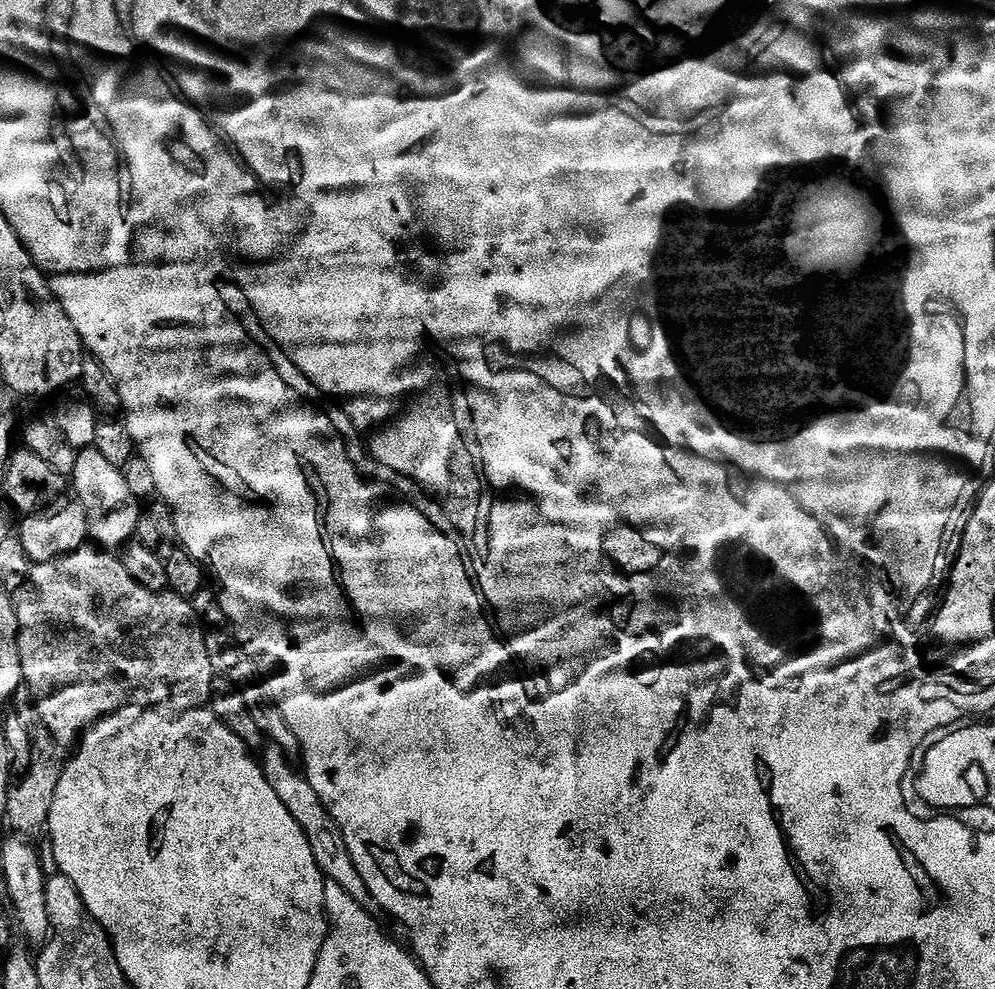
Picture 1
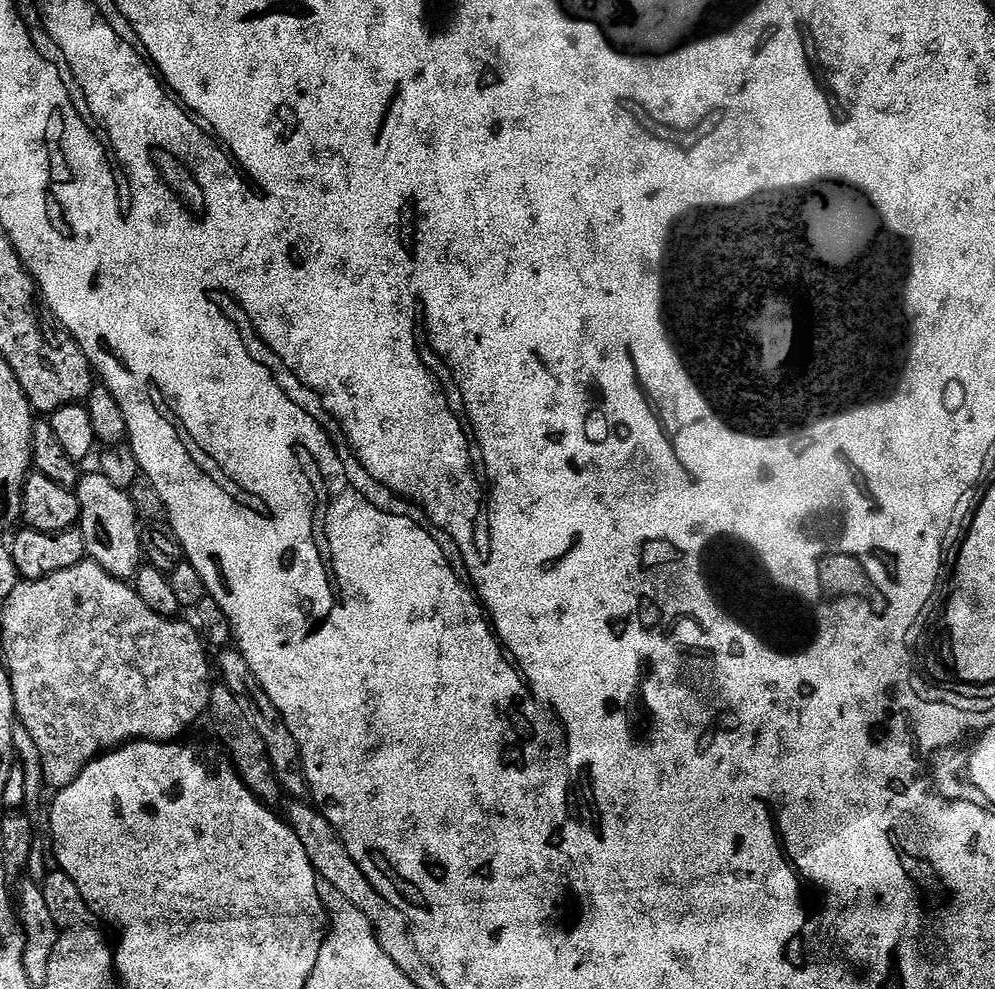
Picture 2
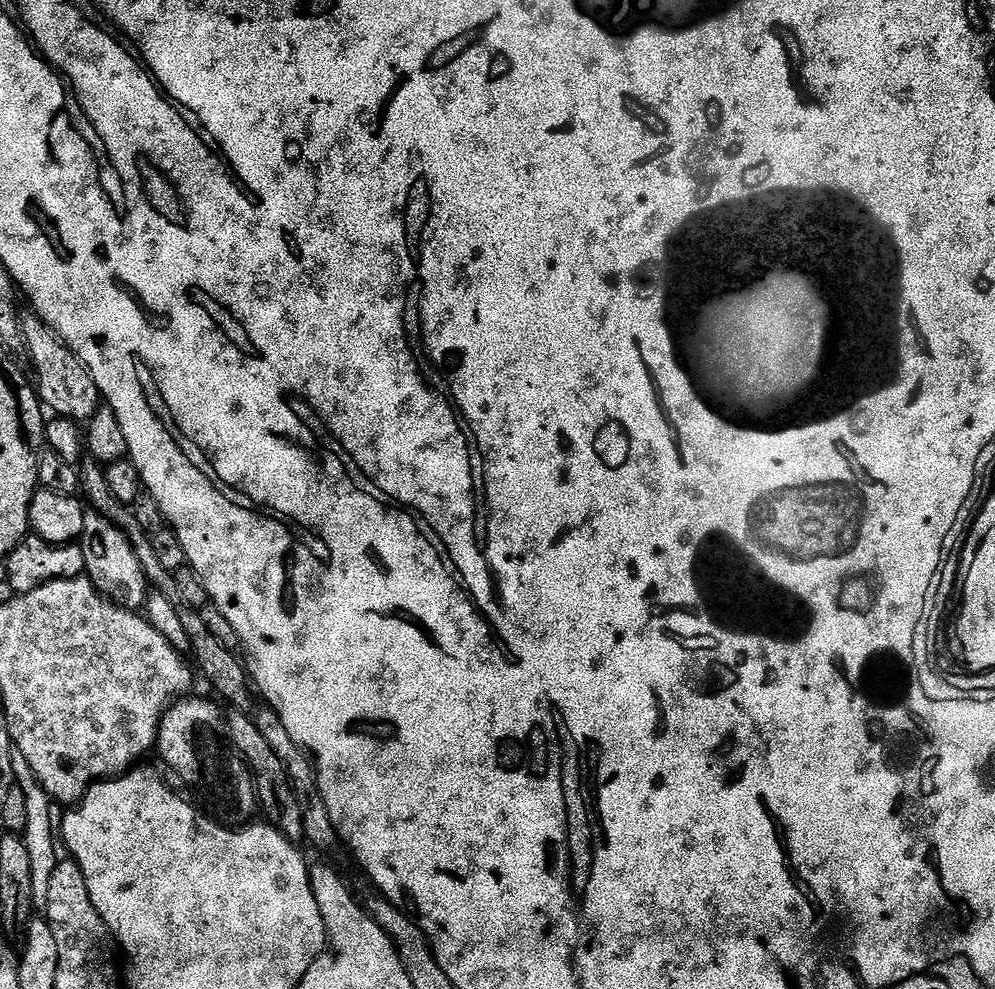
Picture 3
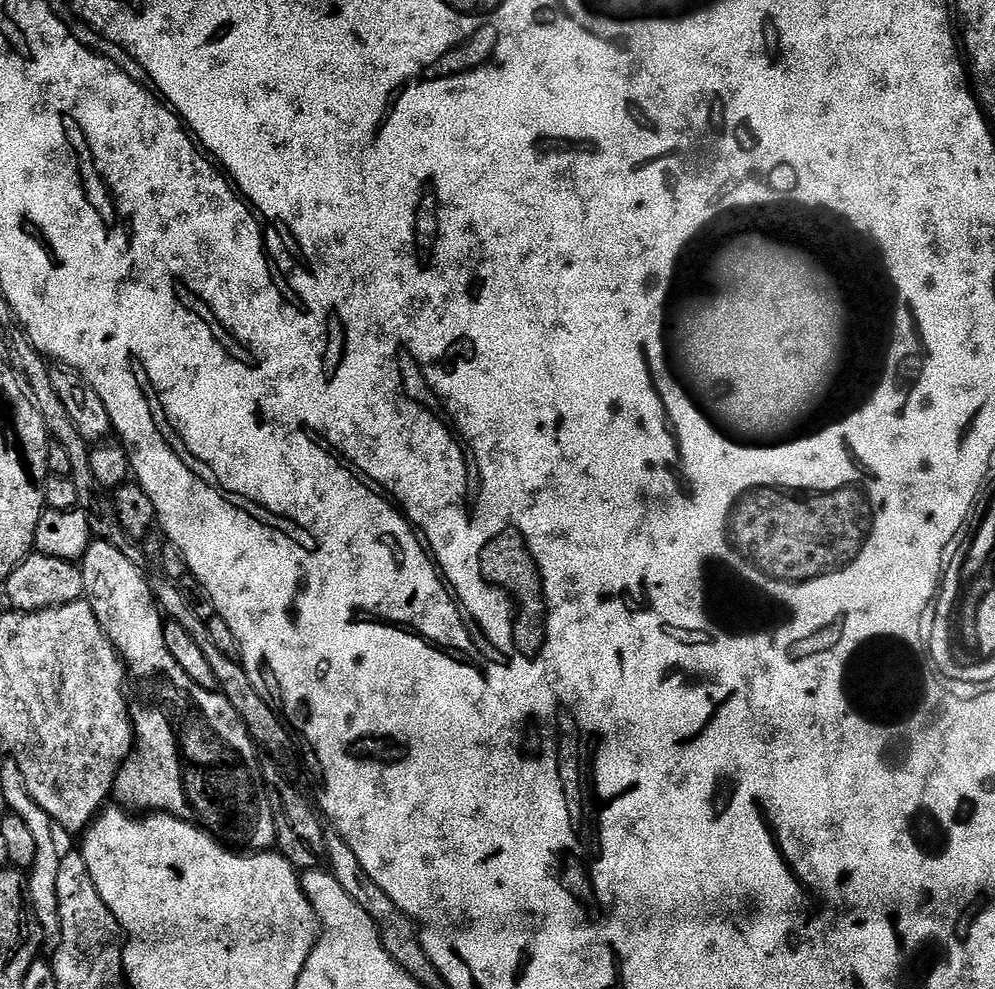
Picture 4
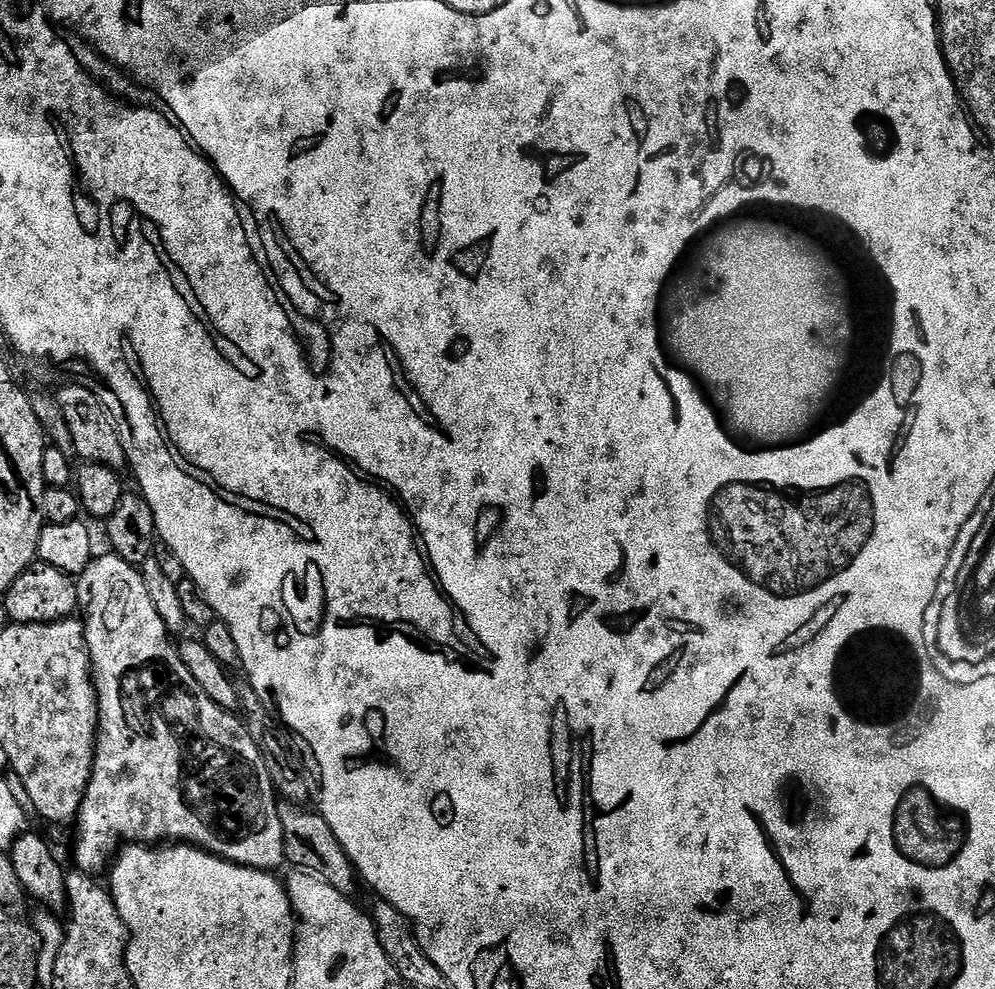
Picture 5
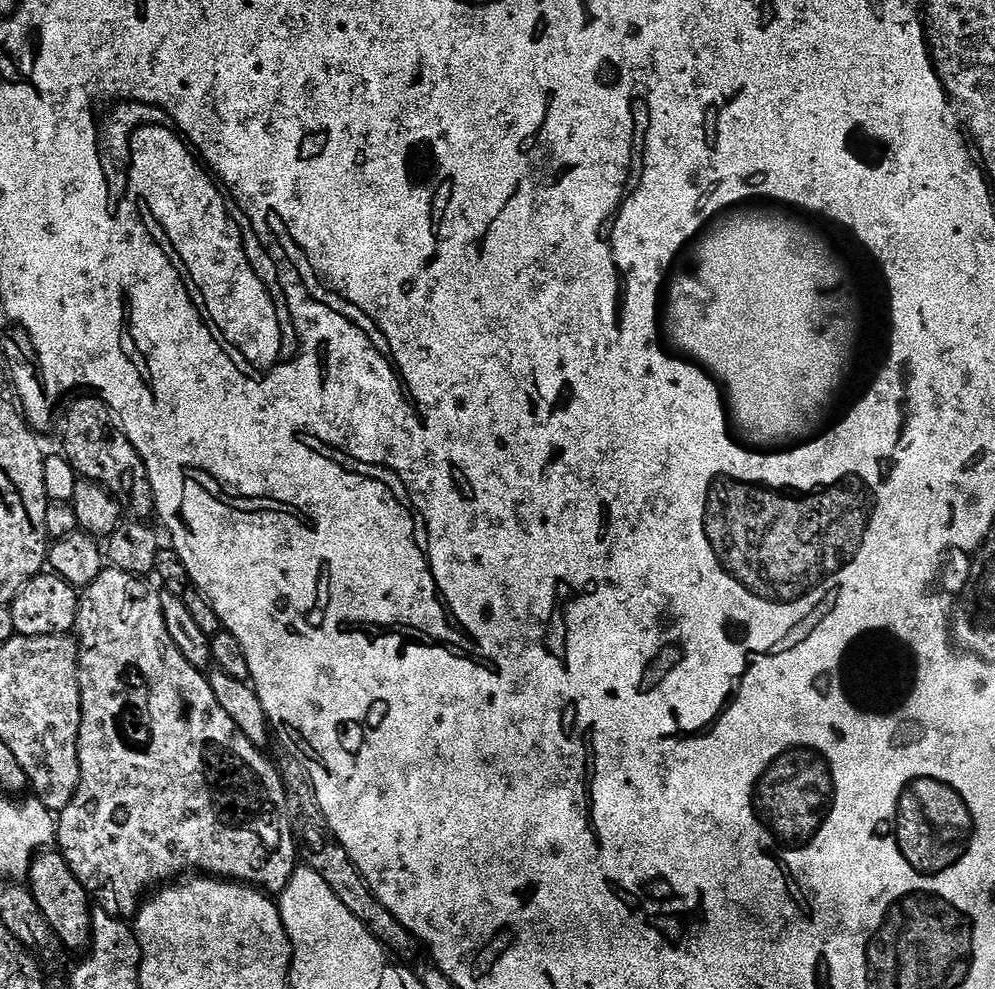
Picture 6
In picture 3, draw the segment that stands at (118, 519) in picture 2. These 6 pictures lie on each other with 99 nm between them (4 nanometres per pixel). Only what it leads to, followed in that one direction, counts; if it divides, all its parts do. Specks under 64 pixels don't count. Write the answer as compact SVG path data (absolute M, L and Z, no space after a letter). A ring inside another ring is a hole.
M89 511L84 532L80 535L78 543L86 558L85 573L96 589L119 607L143 609L150 587L144 577L142 566L139 565L138 557L120 527L102 518L98 513Z

